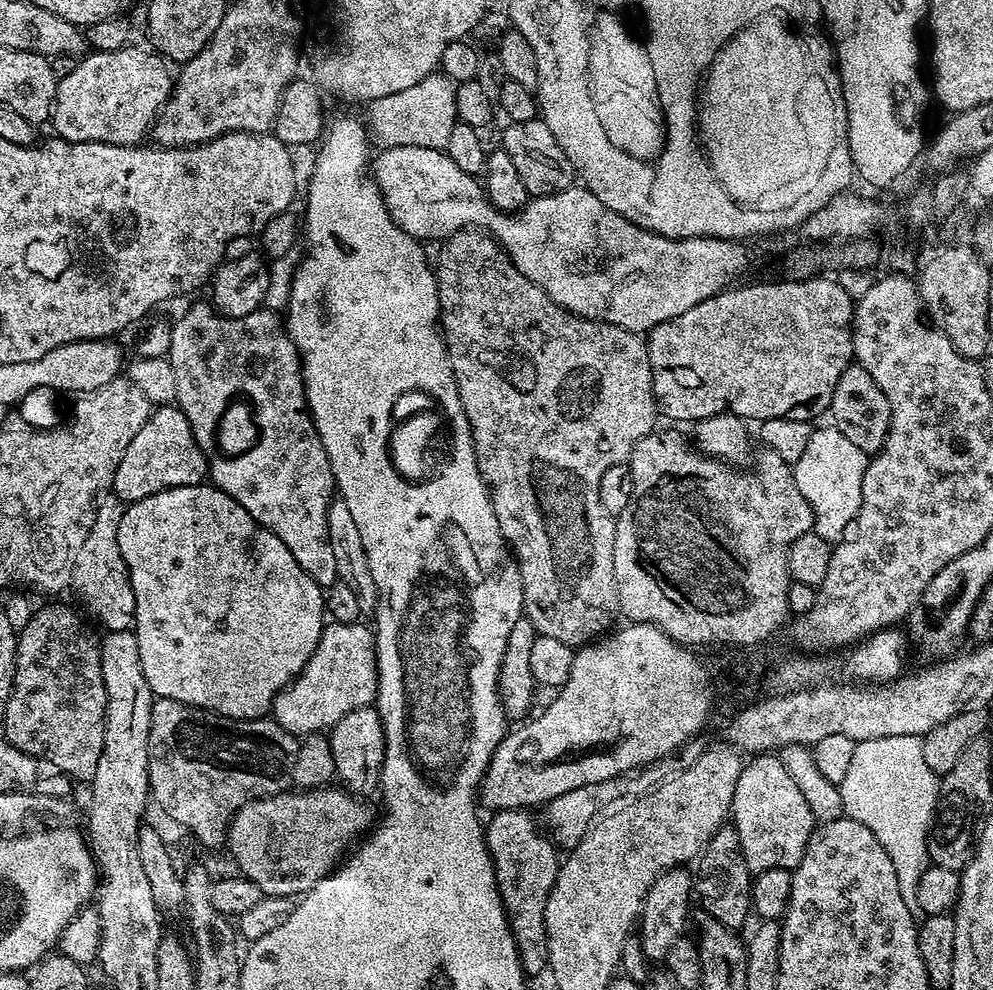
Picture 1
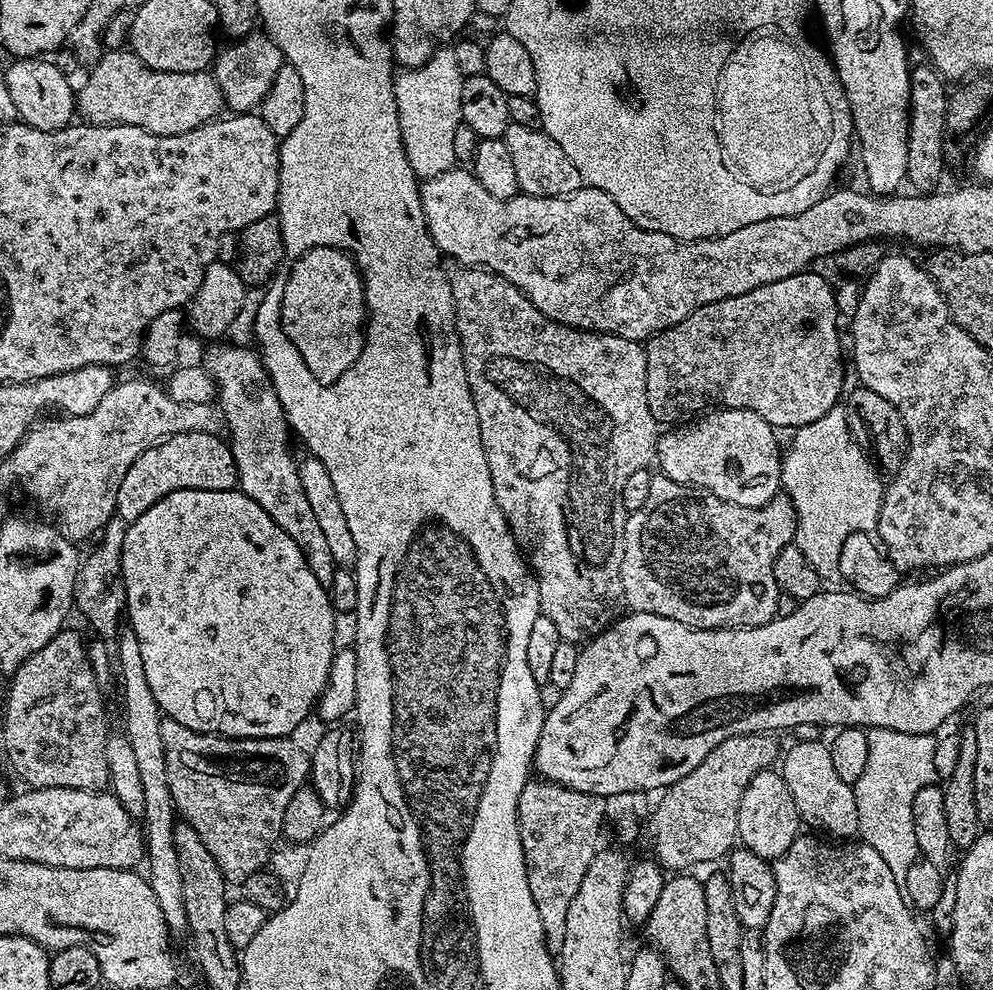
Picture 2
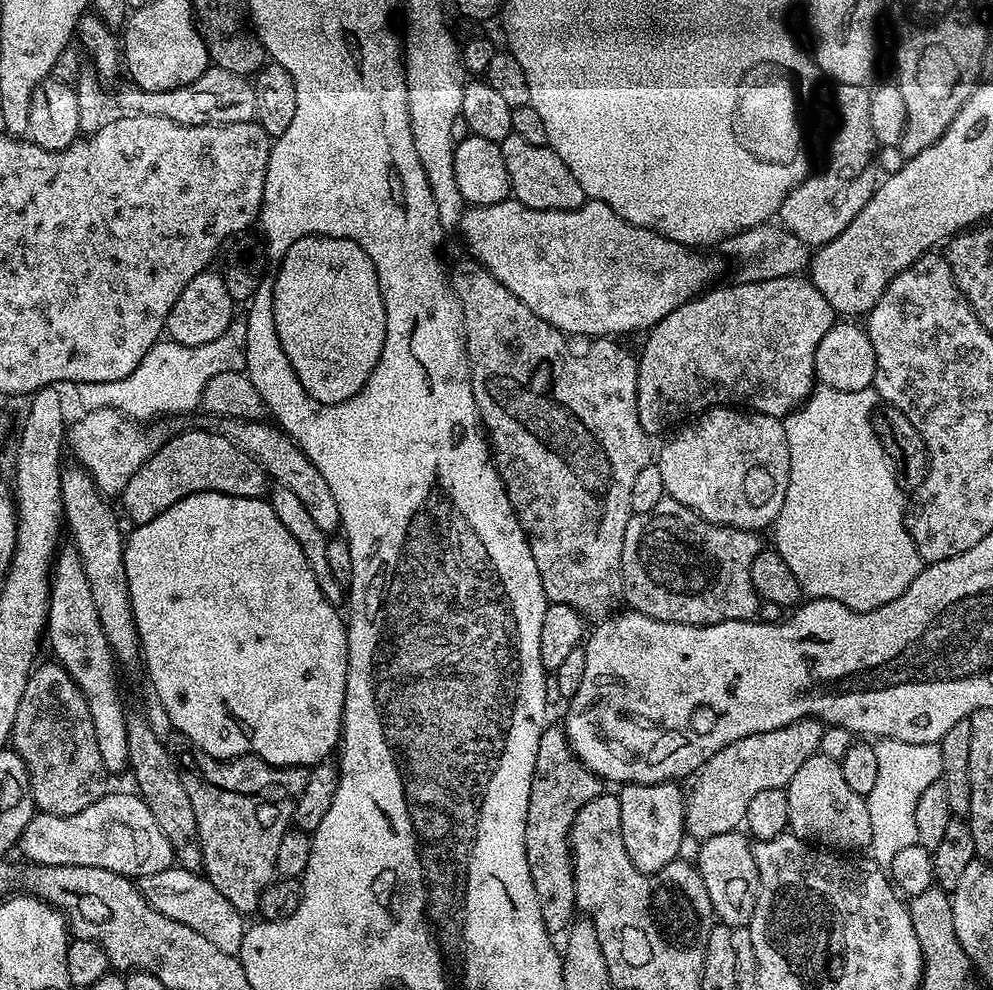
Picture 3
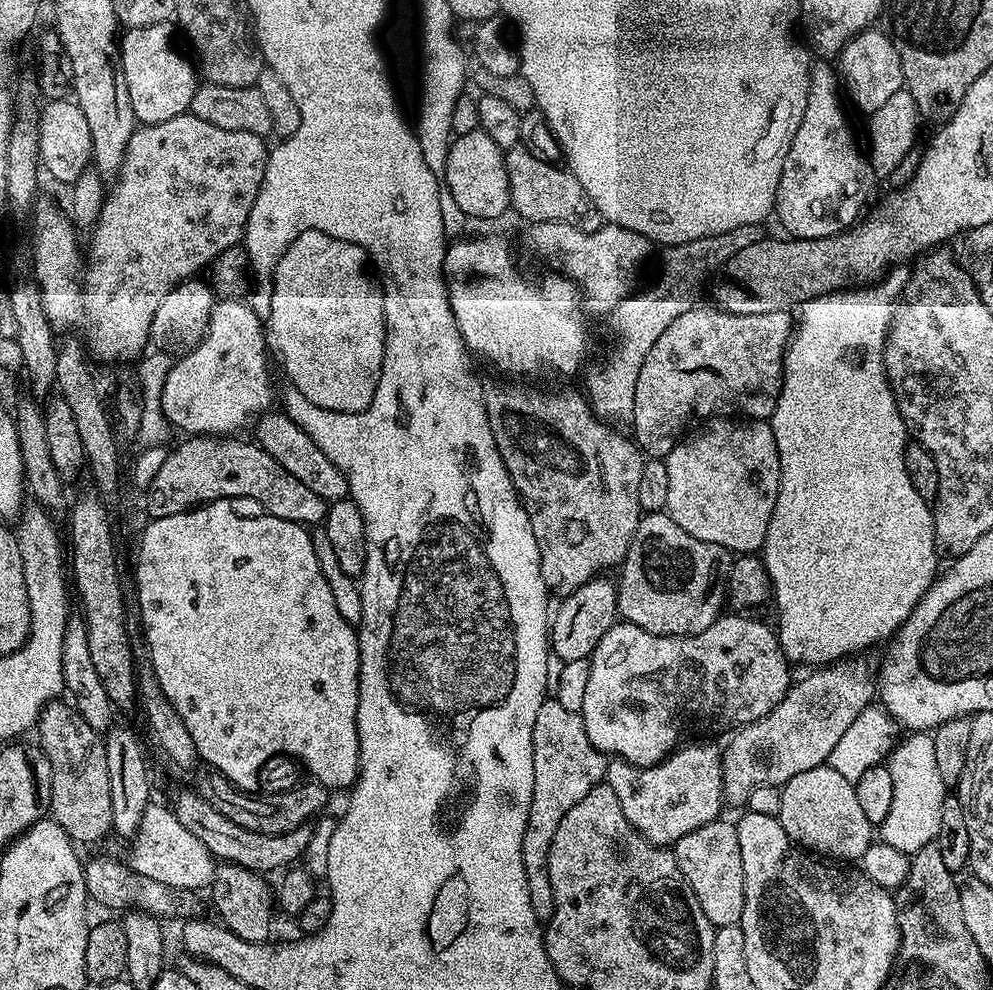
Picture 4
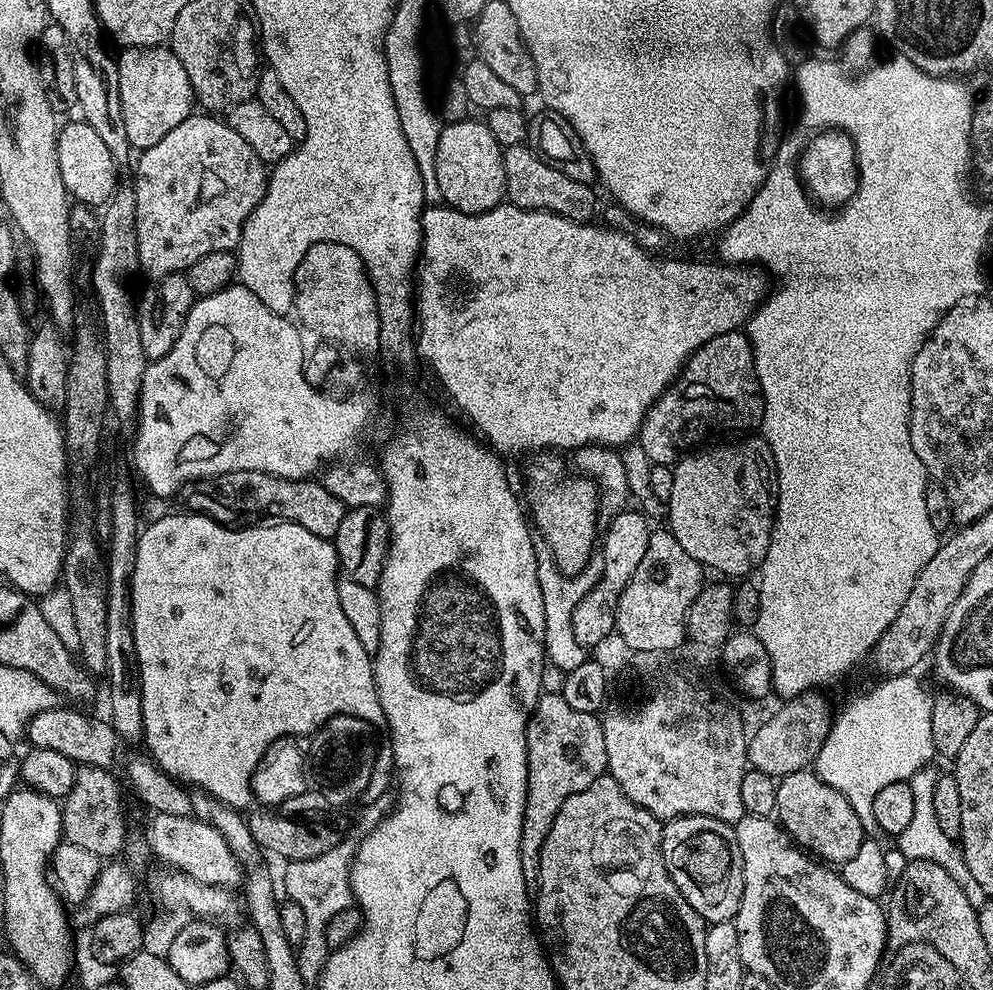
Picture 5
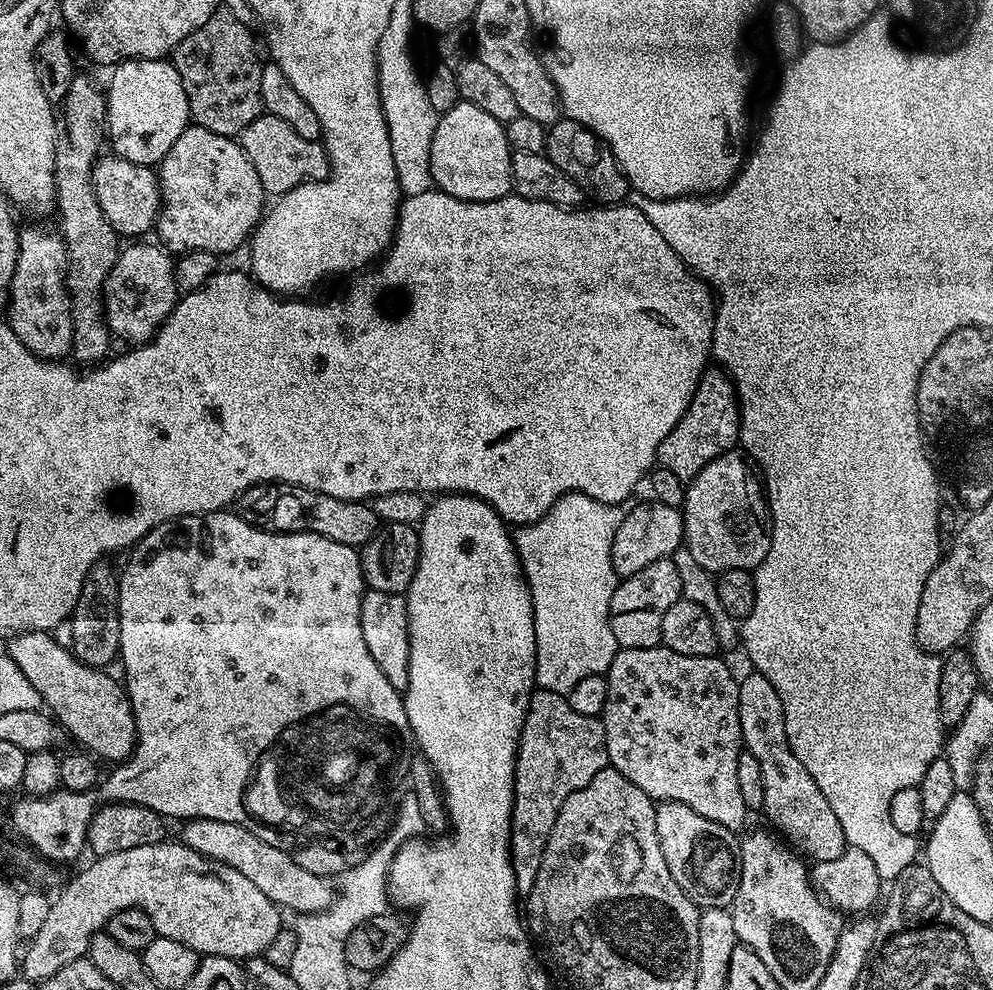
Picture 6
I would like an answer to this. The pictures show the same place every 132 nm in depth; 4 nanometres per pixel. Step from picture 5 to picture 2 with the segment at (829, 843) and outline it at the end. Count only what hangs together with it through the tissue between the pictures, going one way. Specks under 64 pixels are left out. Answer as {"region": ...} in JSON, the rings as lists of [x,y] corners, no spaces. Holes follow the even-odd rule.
{"region":[[[800,740],[785,756],[783,753],[782,764],[783,760],[782,775],[801,821],[812,827],[809,829],[832,838],[855,837],[860,830],[856,790],[853,785],[842,782],[834,770],[828,744],[820,740]]]}

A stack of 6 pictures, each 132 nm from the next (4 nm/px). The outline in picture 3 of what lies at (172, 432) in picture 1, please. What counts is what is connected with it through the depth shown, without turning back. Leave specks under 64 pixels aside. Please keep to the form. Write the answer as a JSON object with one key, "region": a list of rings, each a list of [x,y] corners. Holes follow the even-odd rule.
{"region":[[[219,431],[212,432],[180,432],[177,436],[172,436],[164,445],[157,447],[152,453],[152,457],[145,462],[141,468],[126,482],[124,491],[120,493],[119,503],[124,503],[124,512],[132,519],[133,525],[150,522],[150,518],[158,518],[162,510],[170,510],[174,502],[186,498],[190,494],[199,492],[221,492],[231,496],[255,496],[263,497],[270,488],[270,477],[264,471],[256,459],[250,454],[246,454],[234,446],[232,440],[220,435]]]}

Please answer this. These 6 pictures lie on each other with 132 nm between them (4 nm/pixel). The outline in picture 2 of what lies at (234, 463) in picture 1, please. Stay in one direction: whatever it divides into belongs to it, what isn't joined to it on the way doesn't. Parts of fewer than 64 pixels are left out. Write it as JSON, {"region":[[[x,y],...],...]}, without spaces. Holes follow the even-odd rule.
{"region":[[[216,342],[202,359],[202,367],[212,375],[216,384],[215,399],[224,413],[227,435],[230,437],[234,462],[236,463],[236,483],[239,491],[245,492],[302,550],[314,578],[326,586],[331,585],[337,564],[330,558],[330,549],[322,529],[318,527],[318,518],[314,518],[314,509],[306,502],[306,490],[302,488],[300,466],[297,457],[292,457],[292,448],[288,445],[290,423],[280,405],[280,395],[268,377],[268,370],[259,351],[251,347],[229,346]]]}

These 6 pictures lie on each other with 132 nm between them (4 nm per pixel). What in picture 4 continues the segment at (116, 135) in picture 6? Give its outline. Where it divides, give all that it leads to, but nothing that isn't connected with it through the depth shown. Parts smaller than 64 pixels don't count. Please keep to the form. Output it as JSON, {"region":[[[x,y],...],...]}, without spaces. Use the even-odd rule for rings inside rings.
{"region":[[[171,23],[129,28],[119,37],[120,69],[126,80],[126,94],[130,96],[130,106],[137,121],[141,125],[170,122],[170,118],[185,115],[192,107],[192,99],[198,87],[198,72],[191,59],[184,60],[184,56],[172,45]]]}

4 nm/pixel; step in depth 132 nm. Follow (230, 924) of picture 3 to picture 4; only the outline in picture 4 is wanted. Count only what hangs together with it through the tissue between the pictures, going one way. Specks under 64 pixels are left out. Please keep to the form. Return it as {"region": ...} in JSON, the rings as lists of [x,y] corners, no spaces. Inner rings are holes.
{"region":[[[96,856],[92,861],[84,864],[84,881],[88,891],[88,899],[93,905],[101,904],[104,908],[120,908],[119,910],[138,909],[151,913],[157,918],[164,916],[193,915],[196,908],[196,900],[187,888],[175,888],[166,886],[166,882],[154,882],[154,878],[146,878],[142,874],[133,872],[127,863],[119,864],[116,860],[110,860],[102,856]]]}

